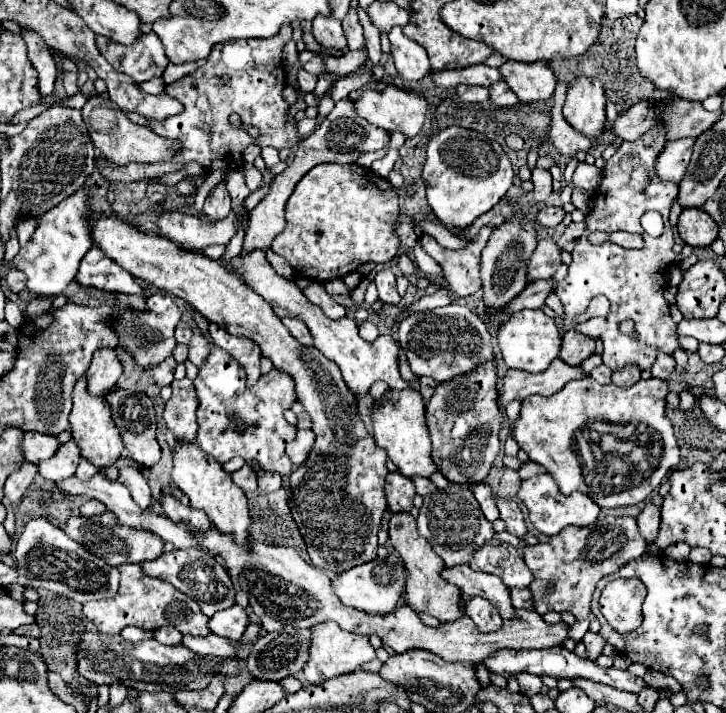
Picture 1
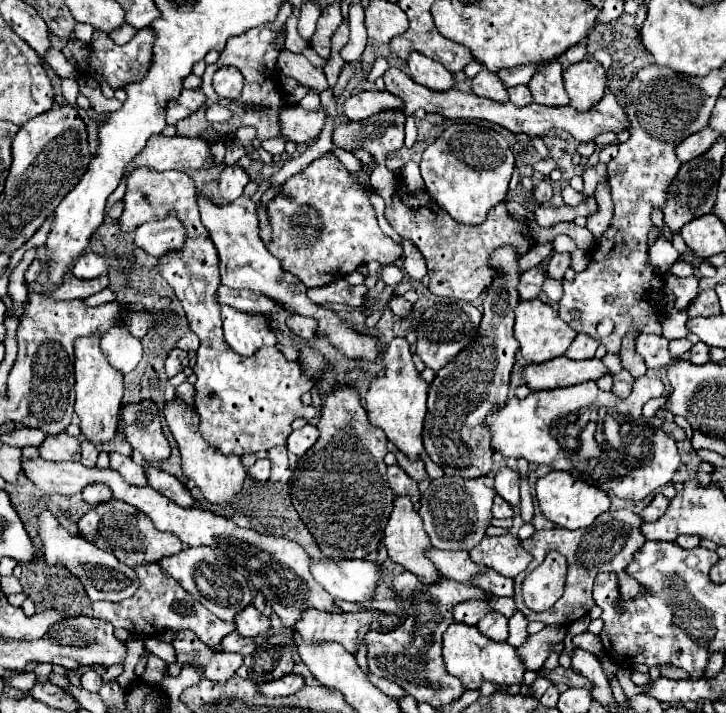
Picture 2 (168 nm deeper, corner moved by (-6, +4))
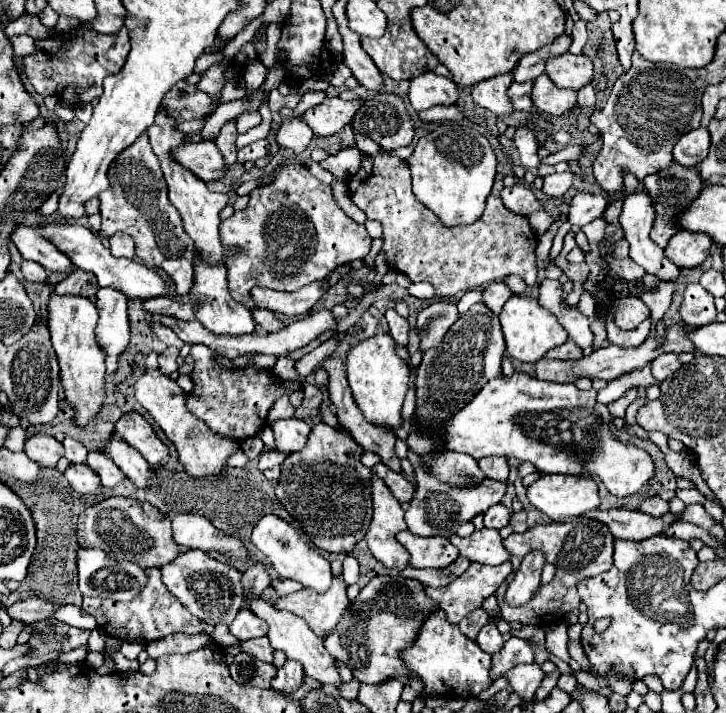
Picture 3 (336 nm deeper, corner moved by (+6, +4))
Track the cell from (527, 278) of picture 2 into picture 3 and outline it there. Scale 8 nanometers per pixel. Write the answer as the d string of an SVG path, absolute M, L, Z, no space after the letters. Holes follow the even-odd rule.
M496 281L496 283L490 283L490 285L482 291L482 299L480 299L480 301L482 301L484 305L488 305L492 313L498 315L498 313L502 311L504 303L508 301L508 297L512 297L510 289L508 289L502 281Z

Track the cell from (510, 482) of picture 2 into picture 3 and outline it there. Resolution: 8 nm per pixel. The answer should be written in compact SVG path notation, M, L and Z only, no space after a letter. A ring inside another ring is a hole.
M490 455L478 461L480 469L486 473L488 479L498 479L498 481L506 481L508 473L510 473L510 465L508 459L504 459L504 455Z

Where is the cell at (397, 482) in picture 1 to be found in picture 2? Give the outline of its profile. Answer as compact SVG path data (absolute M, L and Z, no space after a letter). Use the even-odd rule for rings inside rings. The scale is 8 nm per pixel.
M398 465L388 467L388 485L392 487L392 491L396 495L408 495L412 499L412 503L420 501L420 491L418 491L418 483L406 475L406 471Z

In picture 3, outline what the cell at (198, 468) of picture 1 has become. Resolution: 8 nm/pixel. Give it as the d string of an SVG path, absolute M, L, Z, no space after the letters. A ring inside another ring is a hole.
M146 371L140 375L140 379L134 383L134 393L140 405L152 415L152 419L160 425L160 429L166 433L166 437L176 445L180 463L184 465L186 473L192 477L208 477L208 475L218 475L220 469L224 467L228 455L236 453L240 445L232 439L224 439L222 435L216 435L204 421L196 419L186 407L186 393L173 381L156 371Z

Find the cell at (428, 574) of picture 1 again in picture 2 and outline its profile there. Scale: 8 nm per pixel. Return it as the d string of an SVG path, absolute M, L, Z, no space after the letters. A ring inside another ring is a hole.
M396 497L394 499L394 511L388 519L388 525L384 529L384 545L388 549L388 557L394 563L400 563L404 569L412 571L422 583L436 583L440 581L440 573L436 571L436 567L432 565L432 561L426 557L426 551L432 549L432 543L428 539L428 533L424 531L424 523L418 515L418 511L414 511L414 505L408 497Z

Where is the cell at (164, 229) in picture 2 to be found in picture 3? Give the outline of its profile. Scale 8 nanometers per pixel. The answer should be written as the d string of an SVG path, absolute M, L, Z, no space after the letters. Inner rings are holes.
M116 233L108 241L110 241L112 255L116 255L116 257L128 257L128 259L134 257L134 241L128 235Z

